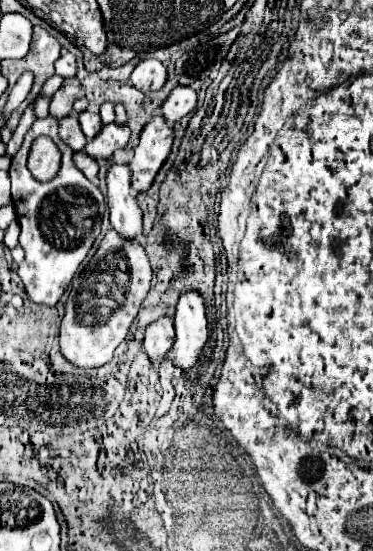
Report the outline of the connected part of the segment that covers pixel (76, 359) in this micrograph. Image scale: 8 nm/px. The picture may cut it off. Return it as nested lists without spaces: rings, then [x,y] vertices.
[[[110,229],[86,269],[72,281],[66,311],[60,323],[60,353],[80,369],[98,369],[106,365],[116,347],[124,341],[148,289],[152,269],[138,241],[122,241]]]

